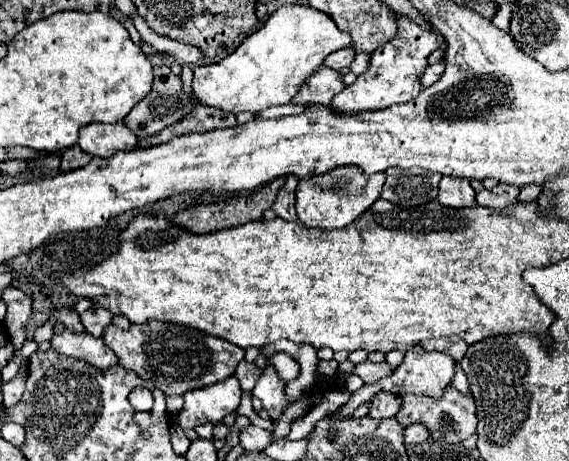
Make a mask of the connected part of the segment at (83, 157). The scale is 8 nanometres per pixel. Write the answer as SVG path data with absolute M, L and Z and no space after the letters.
M77 145L67 149L63 153L63 163L61 163L61 169L63 171L69 171L69 169L77 169L77 167L83 167L91 161L91 155L87 155L85 151L81 151Z

